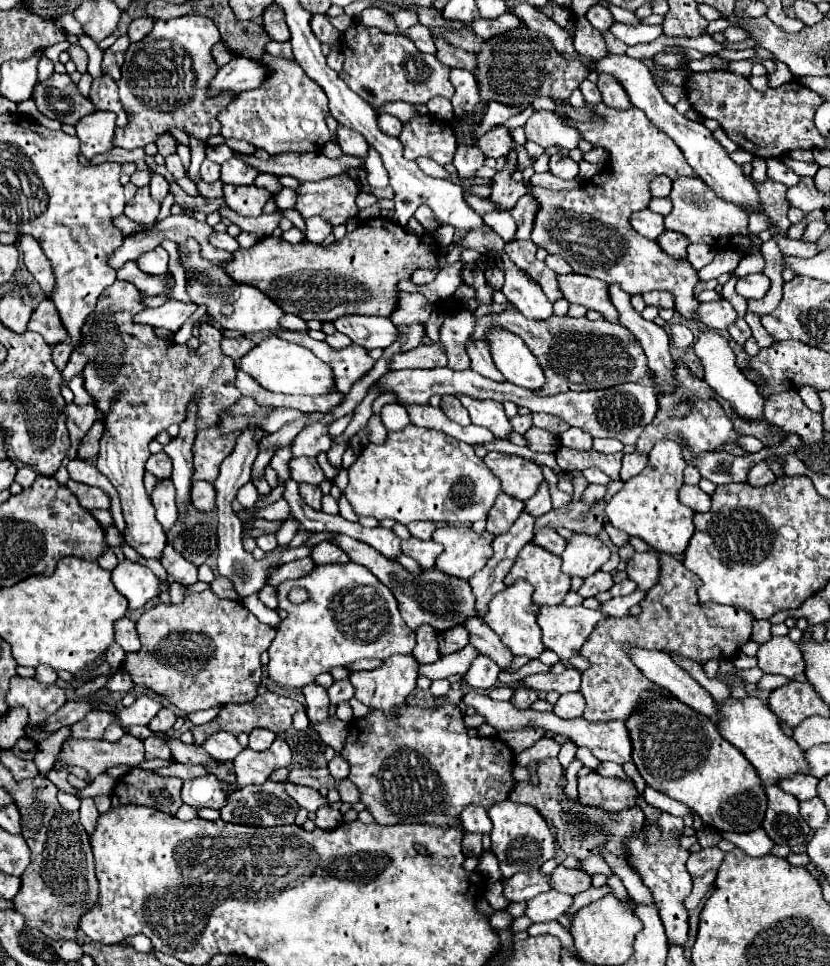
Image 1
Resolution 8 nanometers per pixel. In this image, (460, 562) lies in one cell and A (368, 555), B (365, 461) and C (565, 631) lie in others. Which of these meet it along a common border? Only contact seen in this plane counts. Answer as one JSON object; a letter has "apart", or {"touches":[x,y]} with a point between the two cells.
{"A":{"touches":[450,574]},"B":{"touches":[459,524]},"C":"apart"}

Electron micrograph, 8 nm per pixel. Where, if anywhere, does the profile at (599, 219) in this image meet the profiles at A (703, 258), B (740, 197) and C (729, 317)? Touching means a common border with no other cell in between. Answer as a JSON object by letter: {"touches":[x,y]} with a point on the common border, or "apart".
{"A":{"touches":[691,265]},"B":{"touches":[666,135]},"C":{"touches":[695,311]}}

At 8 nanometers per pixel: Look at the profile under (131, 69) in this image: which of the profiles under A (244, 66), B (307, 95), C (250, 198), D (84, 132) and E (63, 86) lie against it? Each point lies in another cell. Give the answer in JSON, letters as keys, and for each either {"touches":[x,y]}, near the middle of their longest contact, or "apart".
{"A":{"touches":[217,95]},"B":{"touches":[220,111]},"C":"apart","D":{"touches":[113,136]},"E":"apart"}

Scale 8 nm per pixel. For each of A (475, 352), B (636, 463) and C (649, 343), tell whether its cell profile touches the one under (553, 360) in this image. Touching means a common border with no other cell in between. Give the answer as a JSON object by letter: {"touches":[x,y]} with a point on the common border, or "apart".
{"A":{"touches":[477,340]},"B":"apart","C":{"touches":[639,344]}}

